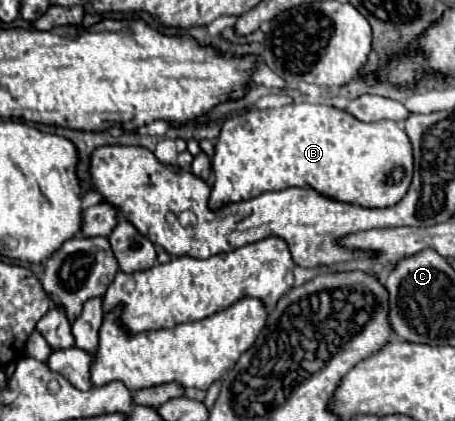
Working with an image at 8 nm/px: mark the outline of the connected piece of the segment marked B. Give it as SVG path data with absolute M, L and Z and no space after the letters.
M292 103L278 109L250 111L244 115L230 117L220 131L216 153L212 157L212 171L216 175L210 207L216 209L220 203L234 203L252 199L264 191L280 191L290 187L312 187L326 198L338 202L364 207L390 207L407 195L412 181L412 145L405 130L394 121L364 123L352 117L348 111L340 111L328 105Z

